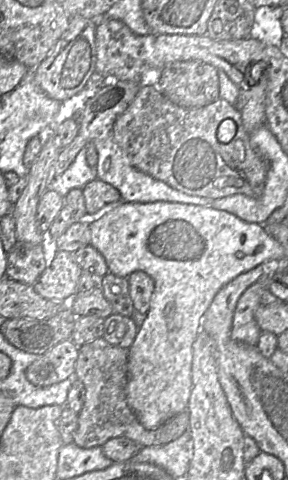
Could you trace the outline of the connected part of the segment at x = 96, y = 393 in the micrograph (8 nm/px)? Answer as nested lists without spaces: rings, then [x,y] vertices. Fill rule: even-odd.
[[[98,338],[79,347],[75,375],[86,389],[83,407],[78,414],[74,443],[81,448],[102,447],[108,440],[126,437],[142,447],[162,446],[179,438],[189,428],[189,413],[183,411],[162,426],[147,430],[127,403],[128,349]]]

